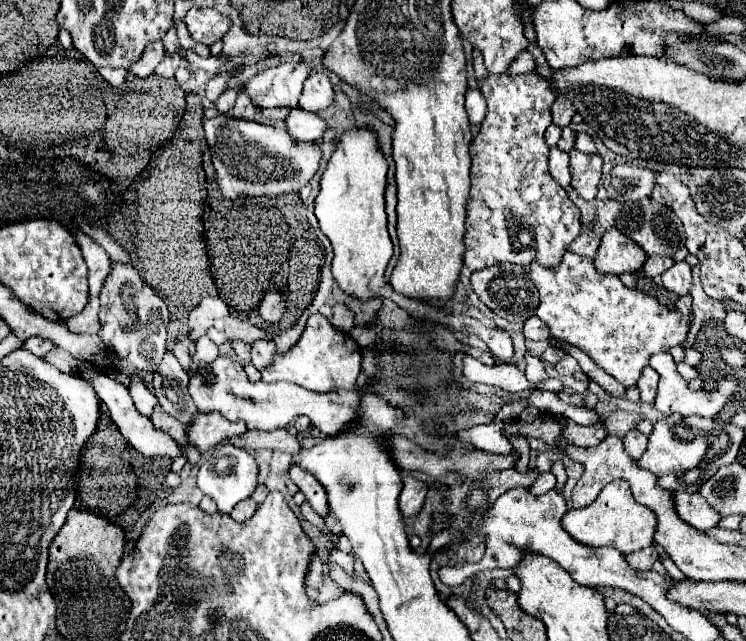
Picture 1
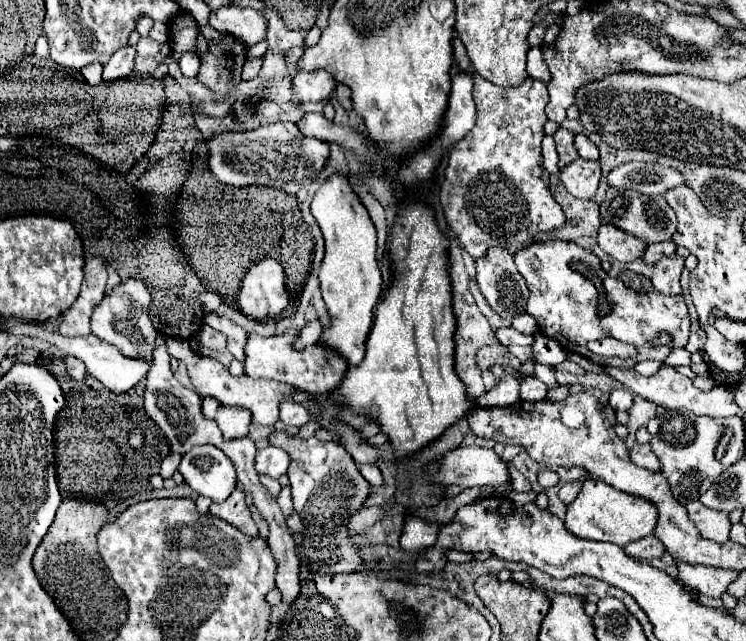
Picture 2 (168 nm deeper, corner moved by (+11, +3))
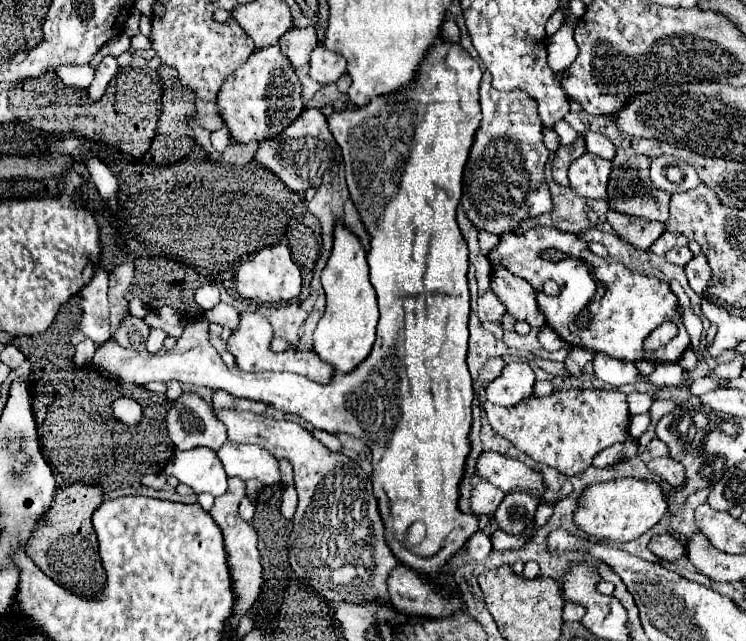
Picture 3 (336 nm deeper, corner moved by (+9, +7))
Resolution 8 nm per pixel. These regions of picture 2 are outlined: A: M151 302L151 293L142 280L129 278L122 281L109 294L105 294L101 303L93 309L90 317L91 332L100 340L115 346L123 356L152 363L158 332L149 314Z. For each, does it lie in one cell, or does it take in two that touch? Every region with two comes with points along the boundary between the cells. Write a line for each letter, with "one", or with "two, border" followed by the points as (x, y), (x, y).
A: one

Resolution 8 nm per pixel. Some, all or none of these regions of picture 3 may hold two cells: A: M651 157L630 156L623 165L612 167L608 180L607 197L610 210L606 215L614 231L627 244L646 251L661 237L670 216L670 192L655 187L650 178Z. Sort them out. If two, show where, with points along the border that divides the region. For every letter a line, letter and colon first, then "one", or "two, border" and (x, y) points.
A: two, border (610, 209), (637, 216), (664, 223)

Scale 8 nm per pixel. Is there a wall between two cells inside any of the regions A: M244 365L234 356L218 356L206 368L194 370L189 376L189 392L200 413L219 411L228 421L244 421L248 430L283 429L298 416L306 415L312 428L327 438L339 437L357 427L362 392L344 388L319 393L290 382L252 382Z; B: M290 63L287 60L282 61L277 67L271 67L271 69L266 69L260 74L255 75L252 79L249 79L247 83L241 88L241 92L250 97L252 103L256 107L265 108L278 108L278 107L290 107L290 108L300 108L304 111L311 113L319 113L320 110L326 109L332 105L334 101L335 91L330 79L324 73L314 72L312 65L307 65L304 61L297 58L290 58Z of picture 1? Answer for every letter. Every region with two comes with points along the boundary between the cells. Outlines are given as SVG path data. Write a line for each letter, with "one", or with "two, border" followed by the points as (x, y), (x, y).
A: one
B: two, border (313, 72), (303, 81), (297, 100), (298, 106)

